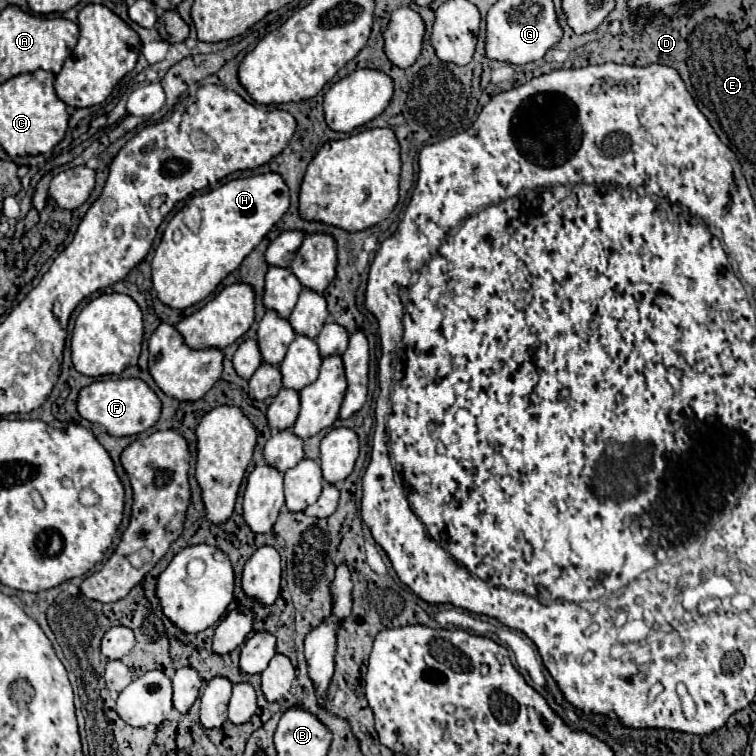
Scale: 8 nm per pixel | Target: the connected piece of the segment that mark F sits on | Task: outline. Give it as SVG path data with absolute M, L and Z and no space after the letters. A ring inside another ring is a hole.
M139 378L97 380L79 392L77 412L85 420L101 424L109 436L137 436L157 422L161 402Z

